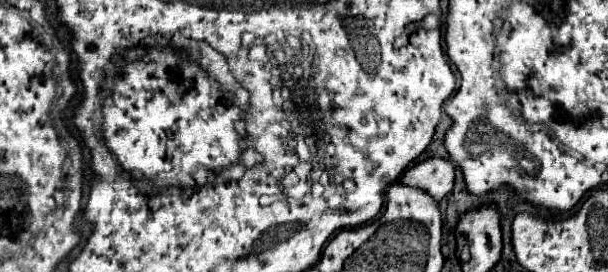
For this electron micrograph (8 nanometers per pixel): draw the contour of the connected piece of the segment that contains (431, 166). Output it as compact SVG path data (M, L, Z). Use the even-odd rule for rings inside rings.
M430 157L410 167L400 181L426 189L440 201L454 187L454 173L456 173L456 167L450 159Z

